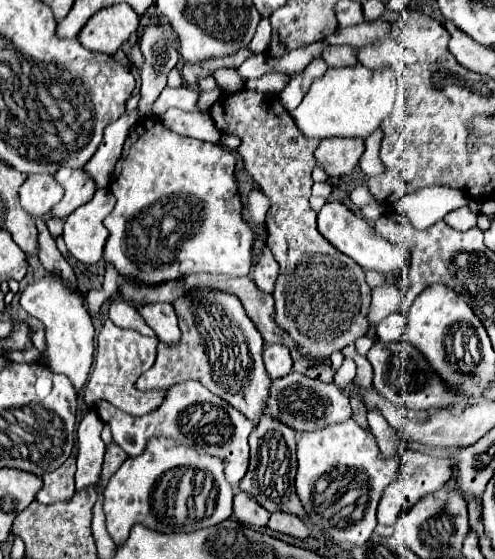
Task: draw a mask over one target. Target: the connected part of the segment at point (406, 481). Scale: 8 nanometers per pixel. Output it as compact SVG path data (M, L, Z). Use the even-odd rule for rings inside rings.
M403 450L401 472L399 472L397 480L381 496L381 504L379 504L379 510L377 510L377 522L393 526L407 508L415 506L421 498L439 490L451 478L451 470L453 470L453 462L449 458L443 460L443 458L433 458L433 456L427 456L427 454L421 454L421 452Z

